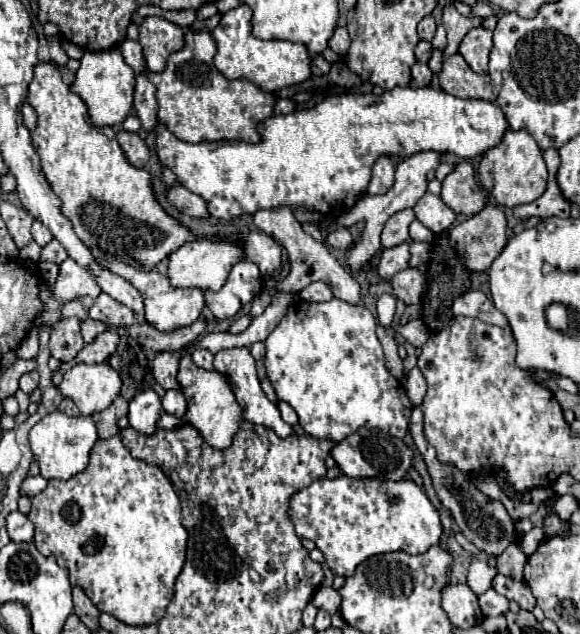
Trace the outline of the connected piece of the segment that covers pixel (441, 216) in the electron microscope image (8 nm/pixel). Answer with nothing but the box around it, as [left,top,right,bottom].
[413,191,455,233]

